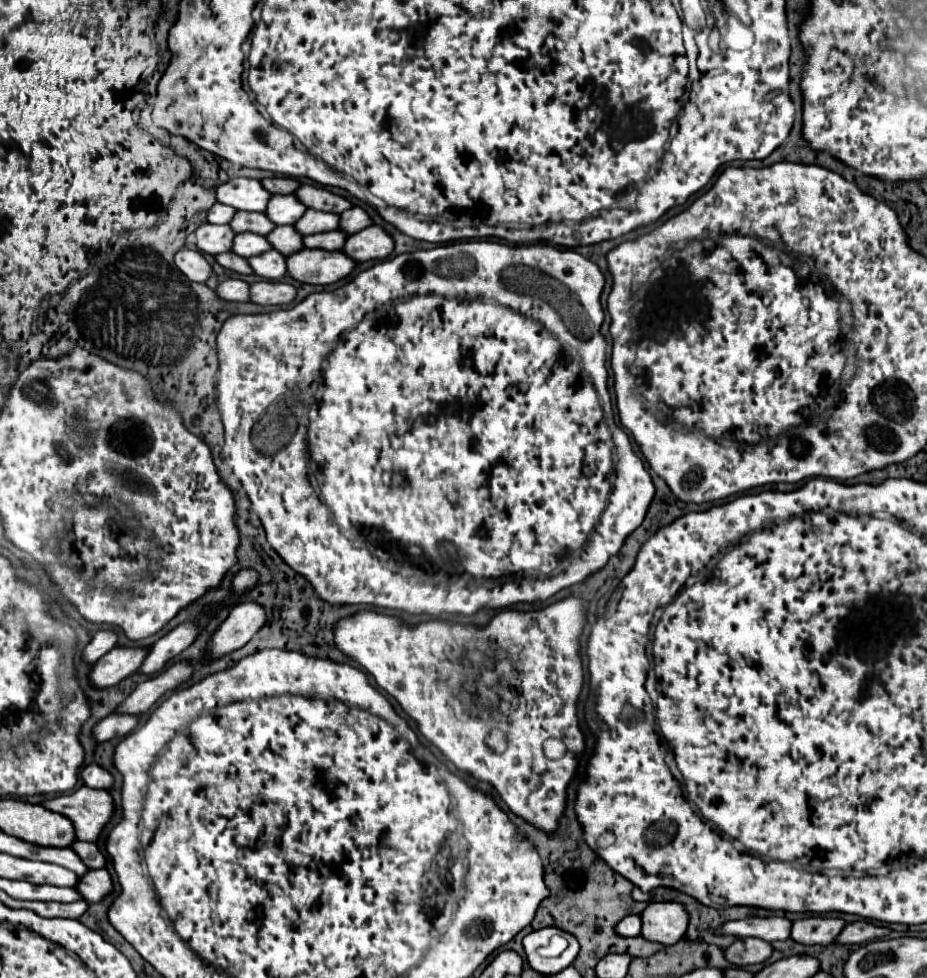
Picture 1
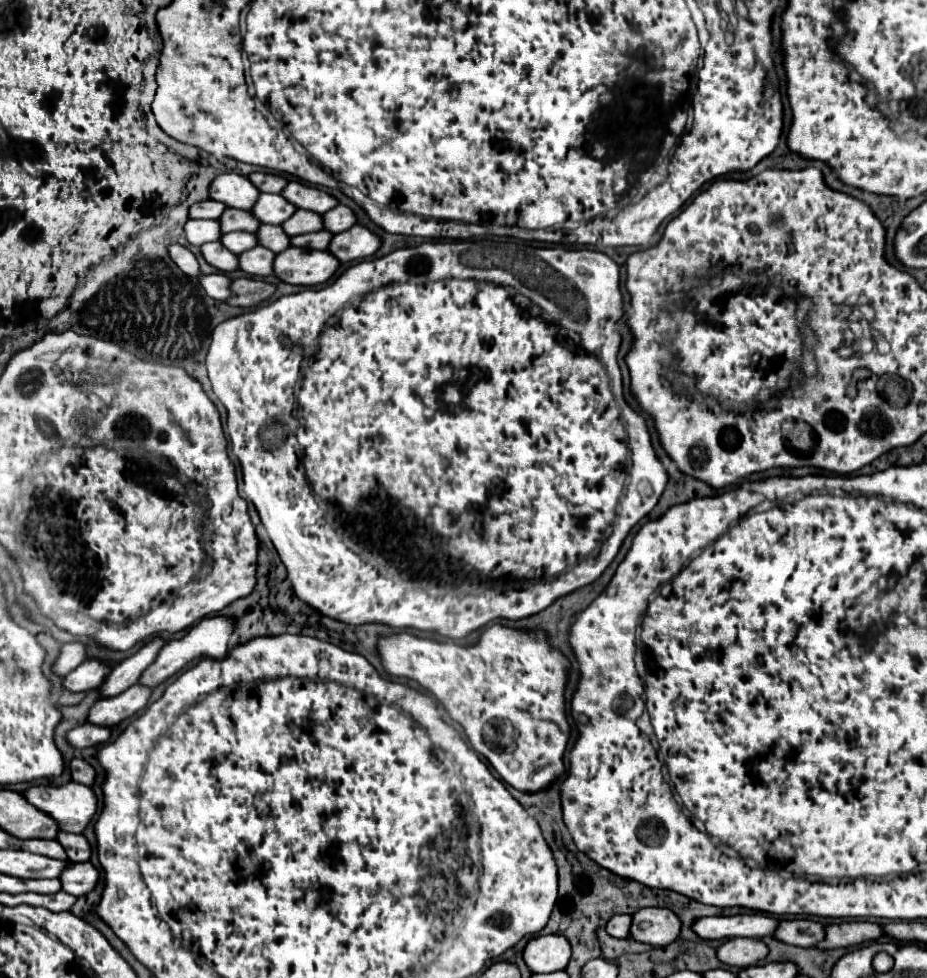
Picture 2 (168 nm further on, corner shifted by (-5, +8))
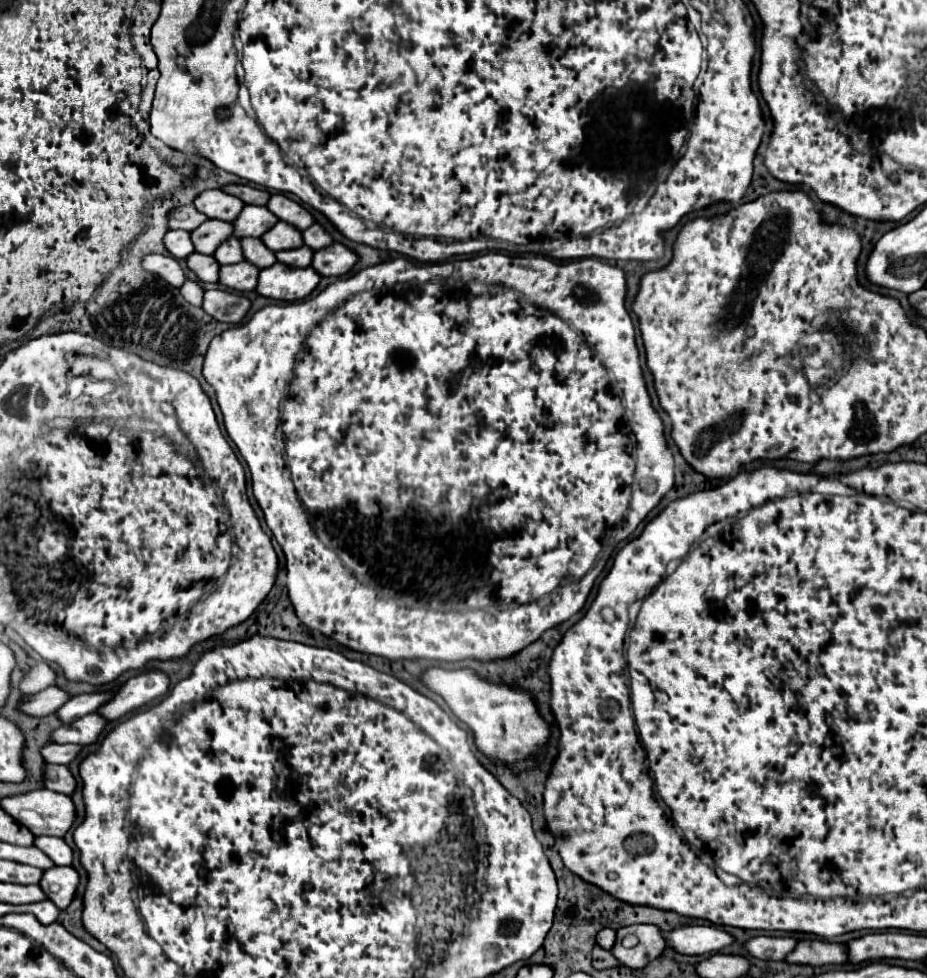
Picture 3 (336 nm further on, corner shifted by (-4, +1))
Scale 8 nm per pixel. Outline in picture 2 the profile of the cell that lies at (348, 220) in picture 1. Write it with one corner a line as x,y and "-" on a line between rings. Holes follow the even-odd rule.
339,204
333,210
329,210
327,214
323,214
323,220
325,220
325,230
331,230
333,234
339,234
339,232
349,230
357,222
357,216
349,206

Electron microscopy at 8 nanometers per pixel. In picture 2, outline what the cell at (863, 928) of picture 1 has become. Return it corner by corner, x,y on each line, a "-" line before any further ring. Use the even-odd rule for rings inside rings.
841,922
841,924
829,924
827,926
827,936
823,942
819,942
819,948
829,950
829,948
845,948
853,944
863,944
871,942
883,936
883,926
875,922

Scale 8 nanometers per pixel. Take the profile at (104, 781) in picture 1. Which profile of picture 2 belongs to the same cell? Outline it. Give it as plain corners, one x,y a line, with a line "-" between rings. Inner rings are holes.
77,756
77,758
71,760
69,766
71,766
71,776
73,776
75,782
85,784
85,786
93,786
95,784
95,768
87,760

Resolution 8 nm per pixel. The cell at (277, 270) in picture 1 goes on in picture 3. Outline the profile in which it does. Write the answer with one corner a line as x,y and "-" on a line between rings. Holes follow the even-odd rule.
246,261
242,263
234,263
234,265
224,265
220,267
220,275
218,275
218,283
224,285
226,289
234,289
234,291
254,291
256,283
258,283
258,269
254,269
254,265
246,265

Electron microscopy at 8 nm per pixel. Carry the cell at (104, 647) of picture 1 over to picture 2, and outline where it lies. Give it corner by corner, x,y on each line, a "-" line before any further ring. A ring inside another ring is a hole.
71,642
61,648
61,656
55,662
55,672
65,676
75,670
87,658
87,646
83,642

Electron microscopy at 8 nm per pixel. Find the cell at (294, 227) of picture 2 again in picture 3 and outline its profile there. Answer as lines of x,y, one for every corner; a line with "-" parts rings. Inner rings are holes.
278,221
262,235
262,243
274,253
286,251
286,249
298,249
298,245
302,245
302,235
298,229
290,229
290,225
286,225
284,221

